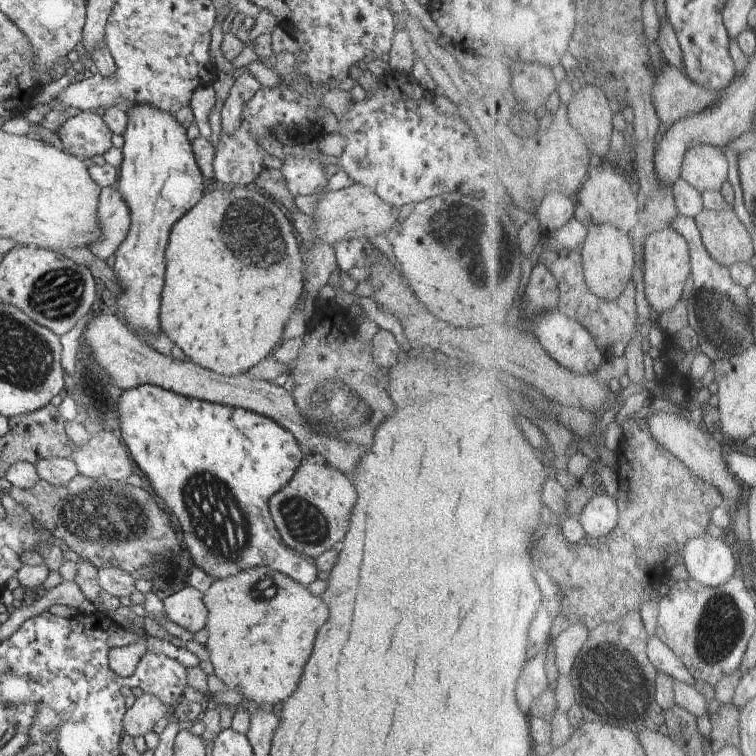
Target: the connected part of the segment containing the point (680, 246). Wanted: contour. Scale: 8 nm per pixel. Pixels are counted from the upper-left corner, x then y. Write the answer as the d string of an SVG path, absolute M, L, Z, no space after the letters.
M674 226L655 232L647 240L646 283L650 302L662 315L680 304L693 277L693 251L688 237Z

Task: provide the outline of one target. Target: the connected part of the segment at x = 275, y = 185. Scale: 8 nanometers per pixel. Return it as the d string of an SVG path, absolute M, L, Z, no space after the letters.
M264 167L258 180L254 181L258 188L263 188L269 192L275 201L280 201L292 213L293 224L298 224L298 220L304 220L306 216L300 214L300 210L296 206L295 197L291 194L287 187L286 177L281 170L275 168Z

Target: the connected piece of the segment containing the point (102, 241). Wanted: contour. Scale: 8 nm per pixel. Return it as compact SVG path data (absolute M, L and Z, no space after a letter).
M117 185L104 187L99 196L101 238L88 248L96 258L110 262L131 227L131 210Z

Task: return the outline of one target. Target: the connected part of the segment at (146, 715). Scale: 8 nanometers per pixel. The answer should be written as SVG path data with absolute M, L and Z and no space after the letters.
M143 694L136 698L130 709L125 709L123 732L136 738L153 730L153 726L164 716L170 716L165 704L154 695Z

